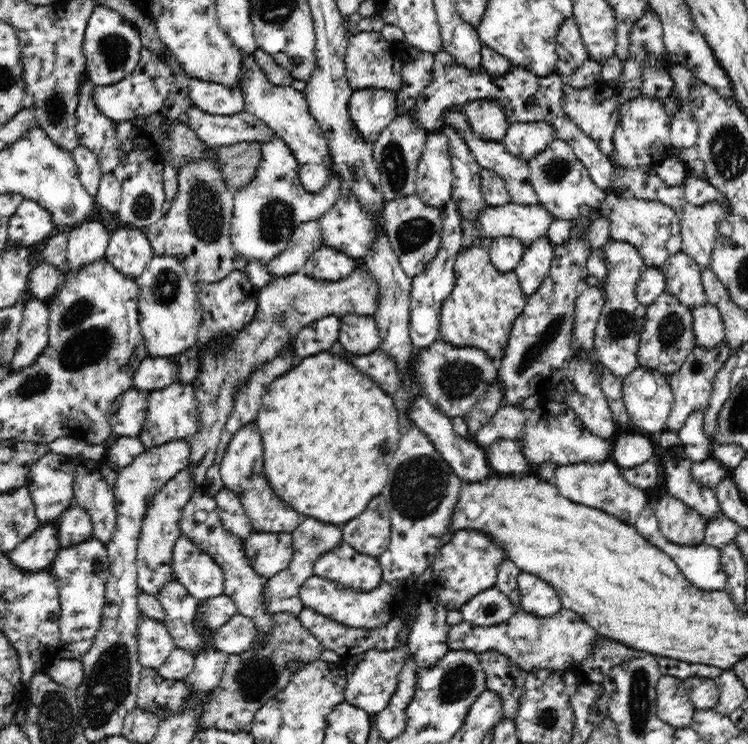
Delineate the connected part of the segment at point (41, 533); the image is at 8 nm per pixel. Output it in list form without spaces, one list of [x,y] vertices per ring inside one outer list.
[[[55,522],[41,524],[34,534],[7,553],[16,567],[26,572],[48,570],[61,549]]]

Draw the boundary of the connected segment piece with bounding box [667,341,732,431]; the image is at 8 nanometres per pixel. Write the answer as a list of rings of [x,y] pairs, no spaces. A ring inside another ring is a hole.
[[[724,341],[713,349],[696,346],[685,358],[680,370],[668,376],[669,385],[674,395],[673,407],[667,418],[668,431],[679,431],[694,410],[706,411],[708,404],[710,404],[712,381],[731,354],[732,349]]]

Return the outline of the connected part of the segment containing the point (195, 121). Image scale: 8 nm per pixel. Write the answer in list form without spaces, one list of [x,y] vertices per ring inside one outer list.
[[[191,105],[188,106],[188,116],[188,126],[212,148],[240,142],[262,143],[270,140],[274,133],[263,120],[245,110],[220,116]]]

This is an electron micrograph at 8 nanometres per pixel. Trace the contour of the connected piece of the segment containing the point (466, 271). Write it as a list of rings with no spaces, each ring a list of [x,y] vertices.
[[[487,243],[464,247],[458,252],[453,264],[455,285],[453,291],[443,300],[440,312],[439,338],[452,346],[472,347],[483,350],[495,361],[505,355],[514,322],[521,316],[527,303],[527,294],[522,290],[516,273],[498,272],[490,259]]]

